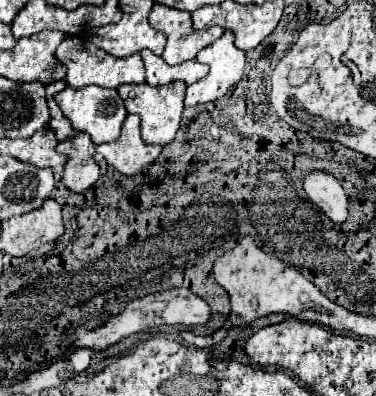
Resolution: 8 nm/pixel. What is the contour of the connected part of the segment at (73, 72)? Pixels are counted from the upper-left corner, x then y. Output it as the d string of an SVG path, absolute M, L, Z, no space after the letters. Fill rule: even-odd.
M64 38L62 44L56 48L56 58L68 68L66 82L72 88L84 88L90 84L96 84L102 88L118 88L122 84L142 84L146 80L144 62L140 54L132 54L128 58L114 58L96 46L82 42L82 38Z

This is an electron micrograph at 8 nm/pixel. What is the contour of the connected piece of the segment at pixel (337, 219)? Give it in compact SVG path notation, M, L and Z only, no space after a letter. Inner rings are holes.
M312 172L304 180L304 190L334 224L344 224L348 218L348 196L334 176Z

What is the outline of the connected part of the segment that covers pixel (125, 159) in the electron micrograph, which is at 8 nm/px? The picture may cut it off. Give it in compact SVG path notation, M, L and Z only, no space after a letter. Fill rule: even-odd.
M128 114L122 126L122 134L118 140L108 144L98 144L96 152L114 166L120 174L134 176L140 174L148 164L152 164L162 146L150 146L140 136L140 118Z

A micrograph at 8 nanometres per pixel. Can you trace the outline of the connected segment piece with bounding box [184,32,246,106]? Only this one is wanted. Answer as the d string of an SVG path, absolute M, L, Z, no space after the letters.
M224 32L224 36L218 38L212 46L200 50L196 58L202 64L208 64L210 72L196 84L188 86L184 106L214 102L242 80L246 58L244 52L236 48L232 32Z

